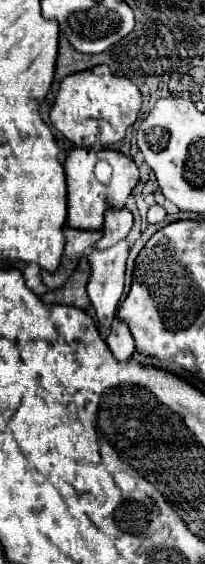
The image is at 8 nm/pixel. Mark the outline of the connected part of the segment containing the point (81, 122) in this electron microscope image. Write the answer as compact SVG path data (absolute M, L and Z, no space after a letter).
M106 64L64 76L58 84L54 106L50 110L52 126L80 148L104 148L124 138L126 130L136 122L142 96L128 78L114 76Z

